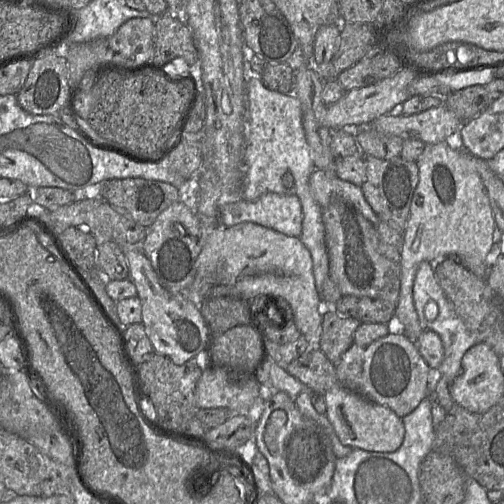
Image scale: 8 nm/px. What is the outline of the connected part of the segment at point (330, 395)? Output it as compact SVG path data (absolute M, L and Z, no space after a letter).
M337 384L324 393L326 413L343 445L370 452L394 452L403 443L405 427L402 418L389 408L372 402Z

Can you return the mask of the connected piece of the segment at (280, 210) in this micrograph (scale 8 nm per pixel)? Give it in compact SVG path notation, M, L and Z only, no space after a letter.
M266 193L257 200L230 203L220 209L219 224L225 227L250 222L292 237L301 237L303 211L297 195Z

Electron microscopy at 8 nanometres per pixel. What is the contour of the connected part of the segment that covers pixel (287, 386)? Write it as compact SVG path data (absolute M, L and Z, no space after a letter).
M267 356L257 367L255 376L262 387L262 398L264 400L280 391L288 394L293 400L301 392L311 395L314 393Z

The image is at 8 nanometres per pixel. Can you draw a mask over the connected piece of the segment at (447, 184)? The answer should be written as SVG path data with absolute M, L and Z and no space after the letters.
M446 142L427 145L418 161L419 182L411 201L410 213L403 230L400 247L400 292L395 306L394 317L397 326L411 341L416 342L424 331L413 301L413 282L417 268L421 262L435 263L447 255L456 255L472 274L480 279L487 275L486 258L493 244L501 242L501 233L496 227L493 211L485 186L472 161L471 154L466 150L454 150Z

